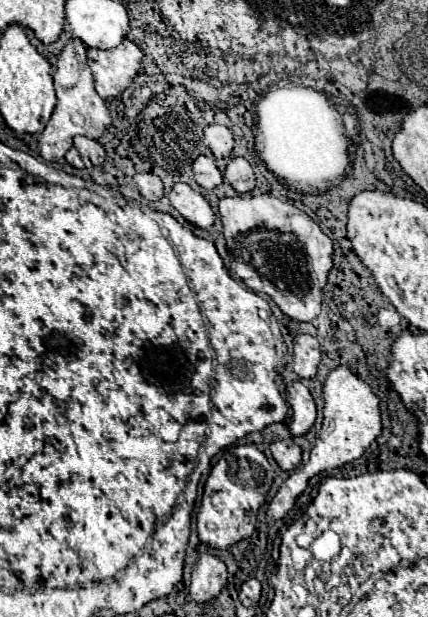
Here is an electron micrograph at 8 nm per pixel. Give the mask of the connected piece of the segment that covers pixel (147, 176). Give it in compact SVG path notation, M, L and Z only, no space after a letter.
M138 173L134 175L134 185L140 191L140 195L148 201L160 201L164 197L164 187L158 175L154 173Z

